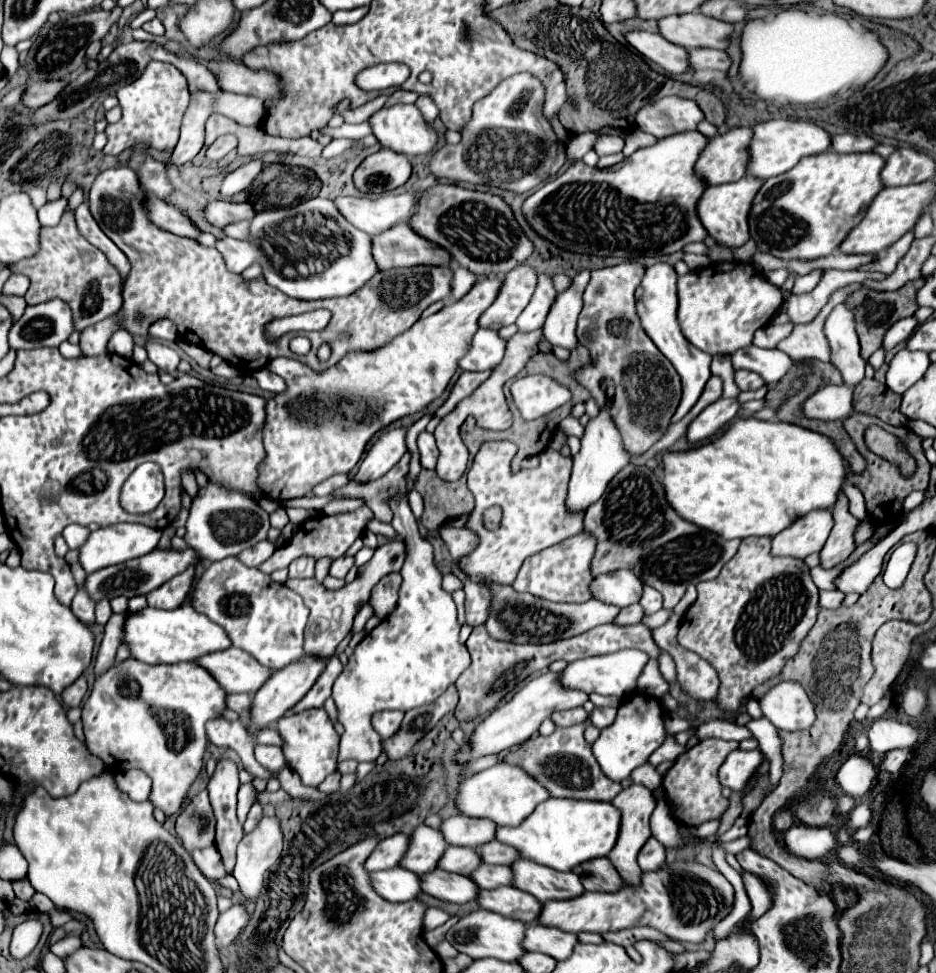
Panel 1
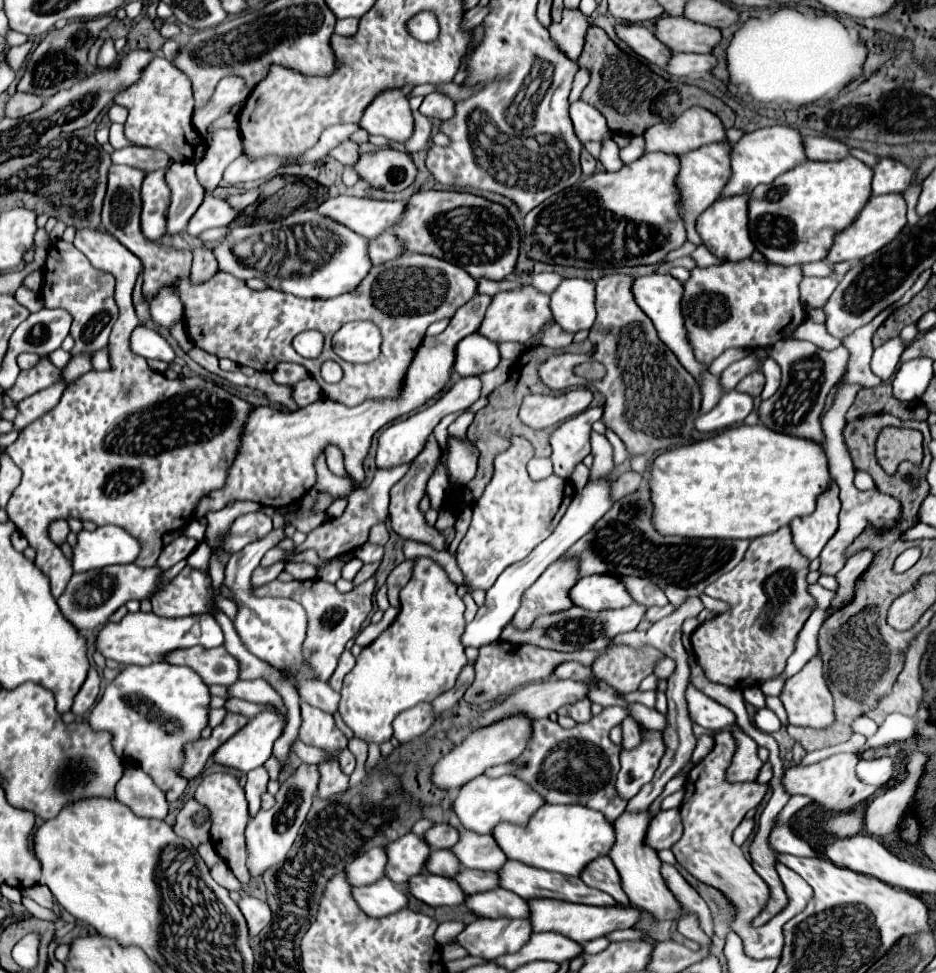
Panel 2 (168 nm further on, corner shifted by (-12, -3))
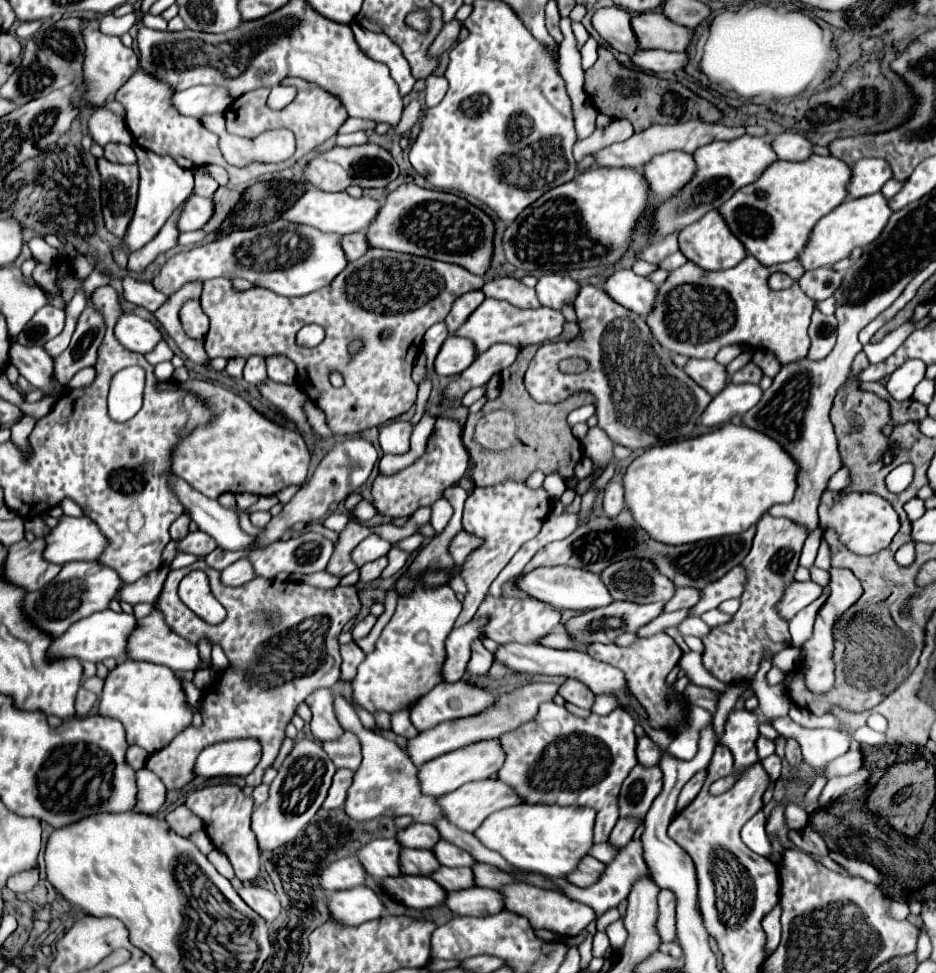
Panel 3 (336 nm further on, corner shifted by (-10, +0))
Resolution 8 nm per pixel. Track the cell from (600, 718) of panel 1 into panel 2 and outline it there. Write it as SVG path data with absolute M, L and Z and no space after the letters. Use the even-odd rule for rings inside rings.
M626 718L622 722L622 732L624 732L624 750L634 750L642 744L642 738L640 738L640 730L638 730L638 724L632 720L632 718Z

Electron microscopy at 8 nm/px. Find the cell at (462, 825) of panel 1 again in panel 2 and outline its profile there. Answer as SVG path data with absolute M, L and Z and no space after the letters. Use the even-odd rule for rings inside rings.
M436 824L422 838L426 844L430 844L432 850L452 848L458 842L458 830L450 824Z

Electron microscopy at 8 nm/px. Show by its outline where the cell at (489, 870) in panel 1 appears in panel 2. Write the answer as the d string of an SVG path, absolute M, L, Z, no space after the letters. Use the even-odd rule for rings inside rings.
M462 868L454 876L454 880L462 888L462 892L468 894L468 896L476 894L476 892L486 892L486 890L498 888L498 876L496 876L496 872L482 872L482 870Z

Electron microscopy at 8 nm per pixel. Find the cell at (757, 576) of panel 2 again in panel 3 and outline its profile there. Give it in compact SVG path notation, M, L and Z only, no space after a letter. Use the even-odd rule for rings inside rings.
M766 515L758 521L754 545L740 563L740 567L746 573L740 609L728 623L710 629L710 633L702 637L706 653L706 657L702 653L702 663L716 679L728 685L744 683L758 673L762 659L790 645L788 621L784 621L776 605L782 599L786 587L794 581L794 571L798 567L798 559L806 537L806 529L796 525L794 521L776 519L772 515Z

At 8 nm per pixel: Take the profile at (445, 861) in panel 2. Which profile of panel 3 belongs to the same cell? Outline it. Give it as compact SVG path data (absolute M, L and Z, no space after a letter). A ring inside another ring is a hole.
M402 849L400 865L406 875L432 875L440 869L440 861L428 849Z

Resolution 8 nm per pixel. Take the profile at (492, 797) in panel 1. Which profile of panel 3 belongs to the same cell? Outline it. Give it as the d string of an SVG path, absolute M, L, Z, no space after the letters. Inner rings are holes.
M494 777L484 781L470 781L468 785L462 785L460 789L440 797L438 801L444 815L468 833L474 833L494 811L524 803L510 785L504 785Z

